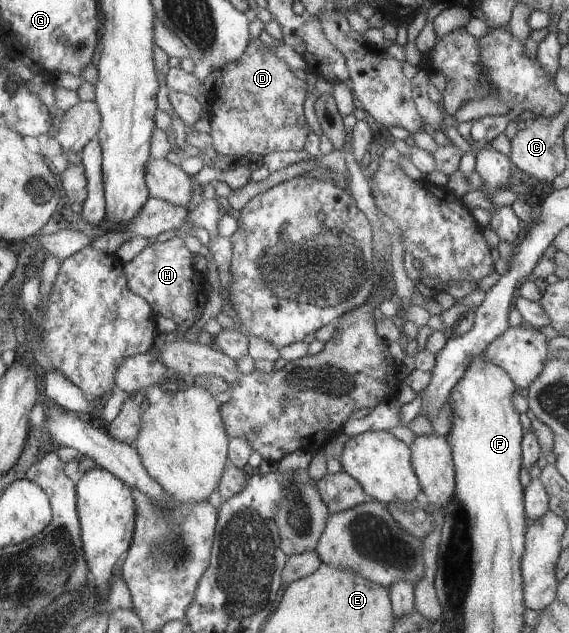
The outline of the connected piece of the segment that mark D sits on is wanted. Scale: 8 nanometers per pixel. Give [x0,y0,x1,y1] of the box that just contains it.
[207,37,309,161]

